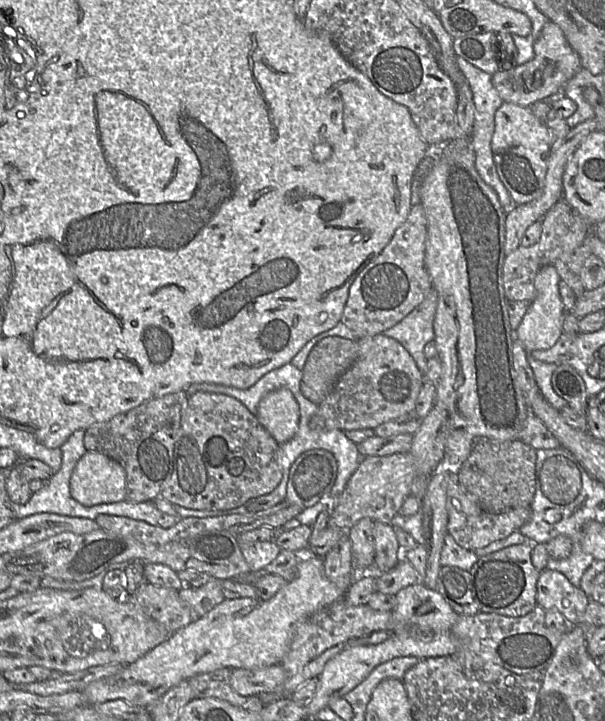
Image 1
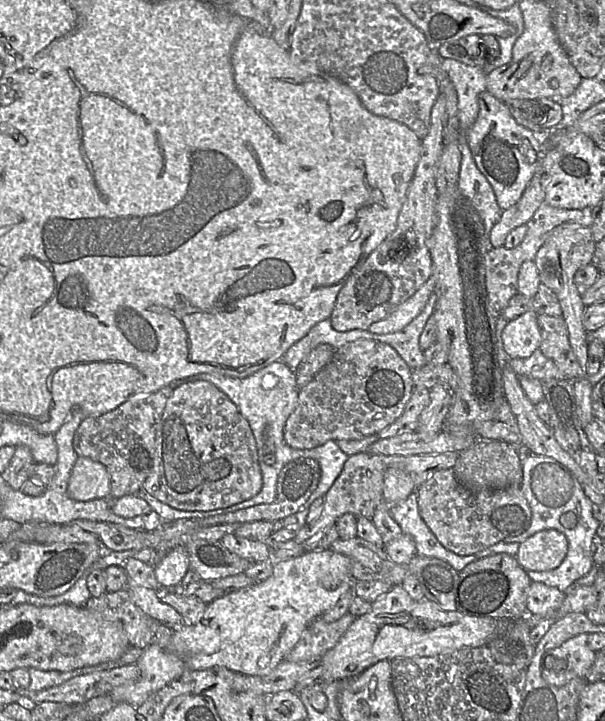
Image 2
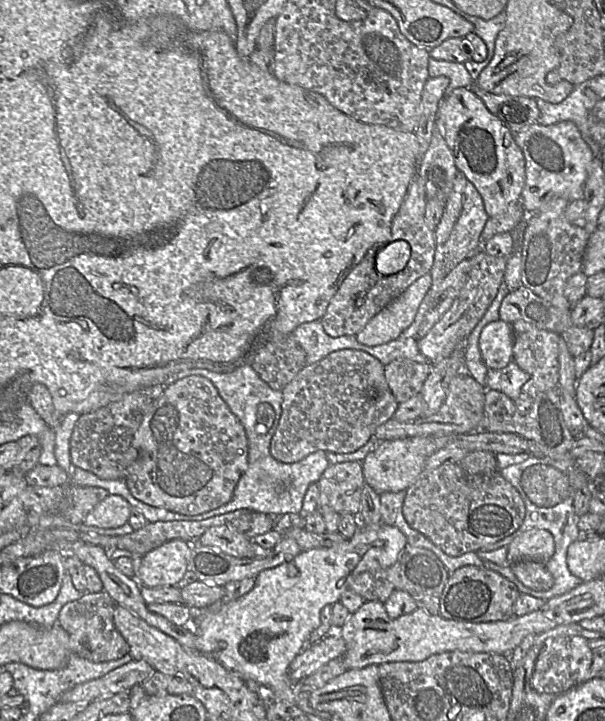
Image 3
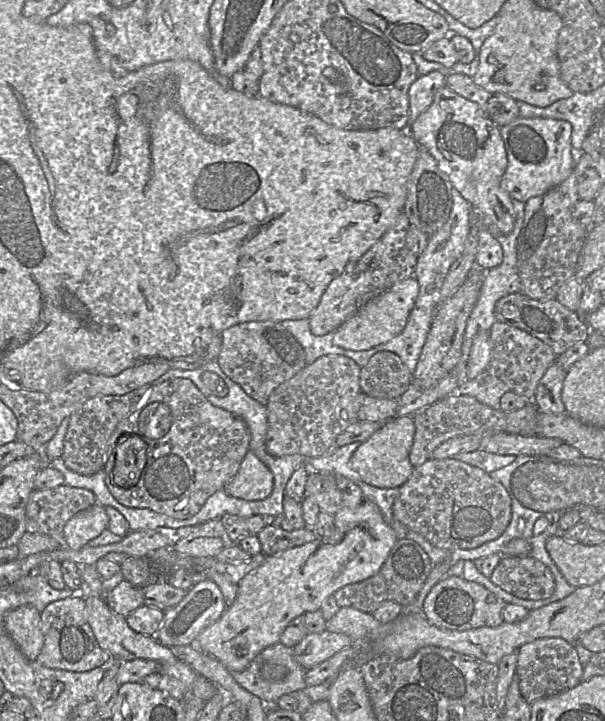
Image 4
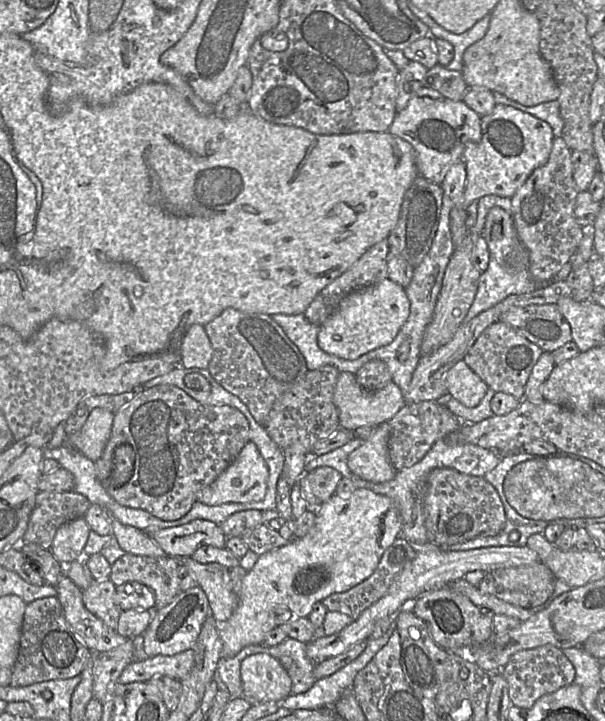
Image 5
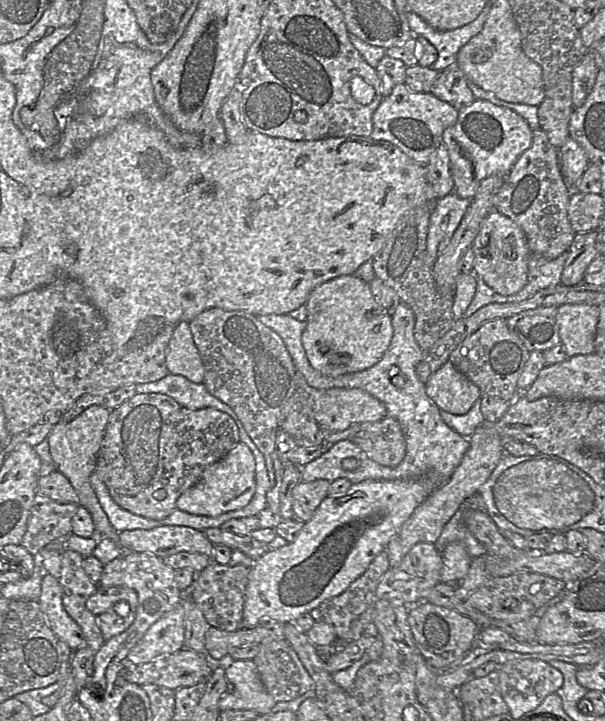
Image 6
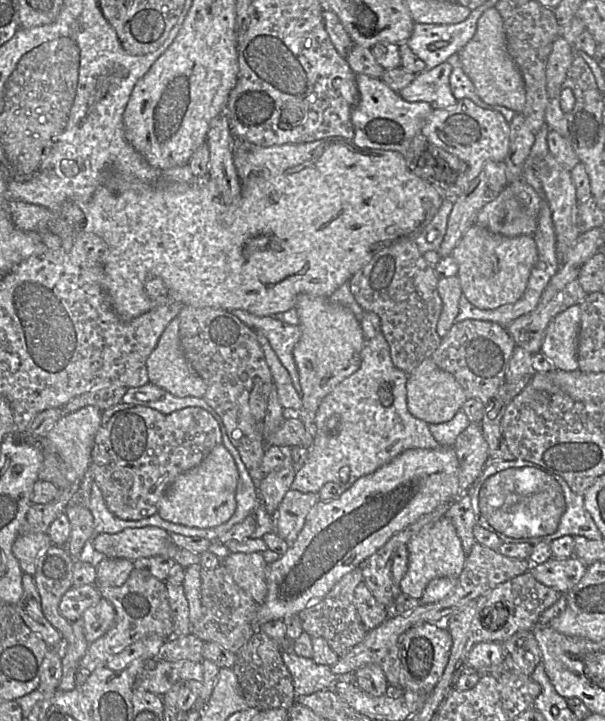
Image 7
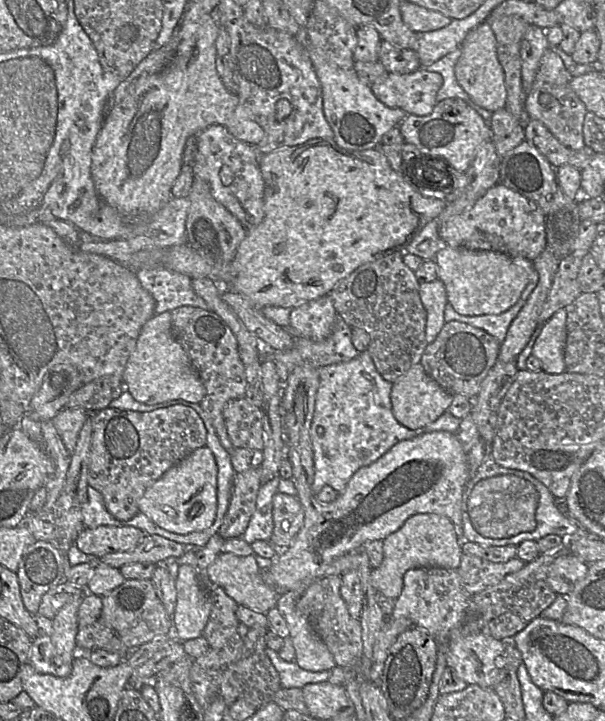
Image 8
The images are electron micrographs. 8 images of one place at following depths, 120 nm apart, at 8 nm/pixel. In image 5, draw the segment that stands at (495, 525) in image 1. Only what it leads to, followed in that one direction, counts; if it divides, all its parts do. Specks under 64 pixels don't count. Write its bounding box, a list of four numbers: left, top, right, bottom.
[422,468,506,547]

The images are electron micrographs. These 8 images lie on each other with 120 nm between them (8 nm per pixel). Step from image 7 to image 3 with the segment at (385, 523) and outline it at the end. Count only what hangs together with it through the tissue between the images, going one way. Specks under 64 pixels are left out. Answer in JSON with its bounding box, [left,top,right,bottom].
[195,523,407,705]

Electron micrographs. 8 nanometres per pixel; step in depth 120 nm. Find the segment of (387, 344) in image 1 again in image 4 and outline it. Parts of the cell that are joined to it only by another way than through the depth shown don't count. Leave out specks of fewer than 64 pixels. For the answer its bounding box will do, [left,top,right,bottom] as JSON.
[266,355,366,458]

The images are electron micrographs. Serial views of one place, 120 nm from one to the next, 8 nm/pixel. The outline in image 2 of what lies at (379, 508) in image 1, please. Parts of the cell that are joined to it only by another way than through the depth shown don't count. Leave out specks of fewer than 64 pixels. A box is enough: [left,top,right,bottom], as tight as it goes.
[294,452,458,551]

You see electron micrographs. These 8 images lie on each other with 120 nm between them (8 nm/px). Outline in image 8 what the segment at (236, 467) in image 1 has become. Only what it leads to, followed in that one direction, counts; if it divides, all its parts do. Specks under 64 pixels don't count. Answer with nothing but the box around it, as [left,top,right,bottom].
[88,404,206,521]

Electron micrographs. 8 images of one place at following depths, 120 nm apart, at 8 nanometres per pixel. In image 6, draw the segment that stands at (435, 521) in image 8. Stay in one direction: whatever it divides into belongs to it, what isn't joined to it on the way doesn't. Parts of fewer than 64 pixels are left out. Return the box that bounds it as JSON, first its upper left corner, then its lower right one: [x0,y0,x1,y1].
[441,542,471,584]

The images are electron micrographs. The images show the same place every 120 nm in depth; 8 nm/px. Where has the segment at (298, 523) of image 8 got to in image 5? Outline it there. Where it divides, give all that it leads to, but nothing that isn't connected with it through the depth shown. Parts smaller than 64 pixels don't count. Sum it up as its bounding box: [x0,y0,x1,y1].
[299,467,342,509]

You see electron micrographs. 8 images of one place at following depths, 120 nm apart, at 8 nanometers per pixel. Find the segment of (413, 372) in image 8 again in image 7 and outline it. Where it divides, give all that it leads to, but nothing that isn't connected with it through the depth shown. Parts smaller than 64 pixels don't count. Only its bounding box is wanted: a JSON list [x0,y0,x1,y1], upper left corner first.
[406,356,468,424]

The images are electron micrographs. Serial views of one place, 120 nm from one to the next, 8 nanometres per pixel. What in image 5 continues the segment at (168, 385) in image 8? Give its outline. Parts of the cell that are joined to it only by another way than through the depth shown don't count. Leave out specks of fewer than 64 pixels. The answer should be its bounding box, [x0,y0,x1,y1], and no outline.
[179,324,213,369]

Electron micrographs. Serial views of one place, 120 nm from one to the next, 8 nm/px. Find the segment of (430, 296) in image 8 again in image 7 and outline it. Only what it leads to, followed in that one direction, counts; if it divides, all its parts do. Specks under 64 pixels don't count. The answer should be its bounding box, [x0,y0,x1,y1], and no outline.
[436,275,462,338]

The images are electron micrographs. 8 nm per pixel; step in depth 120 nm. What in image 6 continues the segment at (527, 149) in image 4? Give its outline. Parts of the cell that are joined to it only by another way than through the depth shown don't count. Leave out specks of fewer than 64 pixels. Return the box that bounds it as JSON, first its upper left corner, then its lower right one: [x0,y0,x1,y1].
[443,99,533,200]

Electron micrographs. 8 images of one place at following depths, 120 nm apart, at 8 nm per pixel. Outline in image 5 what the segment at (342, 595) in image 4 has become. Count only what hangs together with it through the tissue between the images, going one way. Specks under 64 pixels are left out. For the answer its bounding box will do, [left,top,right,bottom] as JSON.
[322,536,416,620]

